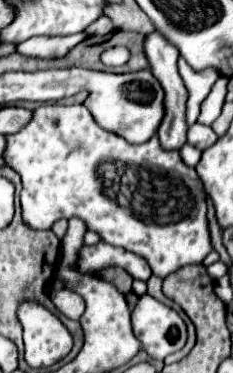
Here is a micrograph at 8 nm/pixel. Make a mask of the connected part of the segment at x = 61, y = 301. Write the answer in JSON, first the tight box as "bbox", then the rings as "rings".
{"bbox":[52,291,84,319],"rings":[[[54,291],[52,293],[52,303],[56,305],[56,309],[66,315],[68,319],[80,319],[80,315],[84,313],[84,299],[80,295],[76,295],[74,291]]]}

